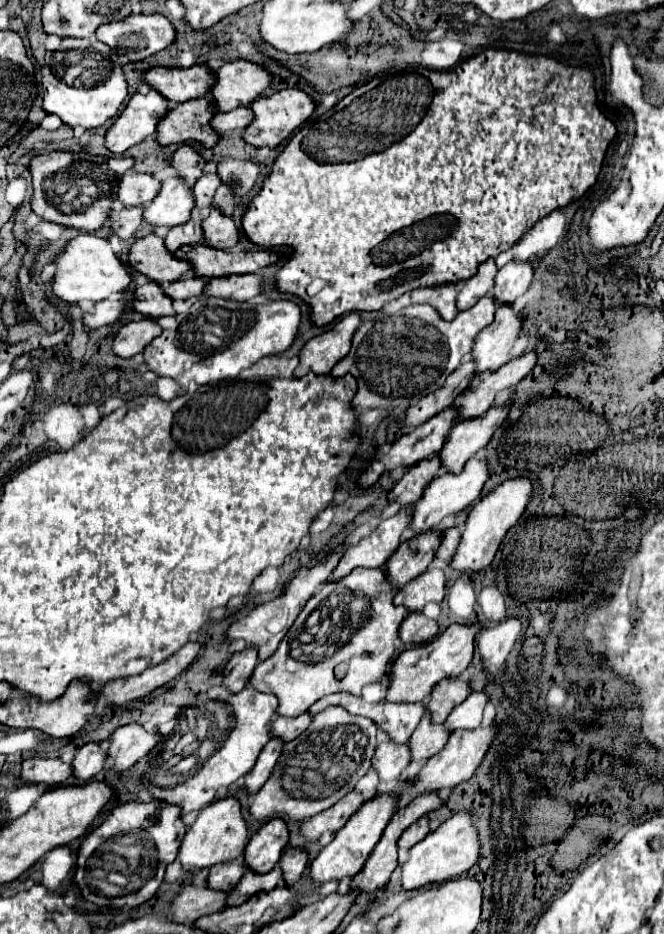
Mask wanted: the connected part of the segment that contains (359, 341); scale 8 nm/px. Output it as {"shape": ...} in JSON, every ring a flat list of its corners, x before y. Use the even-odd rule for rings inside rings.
{"shape":[[492,296,480,298,472,308,460,312,454,320,444,320,436,308,430,304,412,304,396,314,386,312,364,312,362,326,358,328,358,334,354,334,352,350,332,368,332,376,344,376,352,374,358,380,358,392,354,396,354,408,366,410,366,408,390,408,390,410,404,410,412,404,416,404,422,396,434,392,436,388,444,386,446,376,452,374,460,360,472,352,472,346,476,342,476,336,482,328,486,328,494,320,496,300]]}

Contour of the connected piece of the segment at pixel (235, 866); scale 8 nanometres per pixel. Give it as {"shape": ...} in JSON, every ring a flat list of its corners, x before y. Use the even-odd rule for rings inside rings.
{"shape":[[242,860,236,862,222,862,212,866,210,876,208,876,208,884,210,888,222,888,222,890,232,890,240,878,248,872,248,864]]}

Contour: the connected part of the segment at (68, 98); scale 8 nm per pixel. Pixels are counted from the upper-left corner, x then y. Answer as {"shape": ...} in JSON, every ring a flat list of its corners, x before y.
{"shape":[[64,38,58,50,46,52,42,68,44,104,50,114,58,114,70,128,98,128,118,116,122,102,128,96,122,56,98,38]]}

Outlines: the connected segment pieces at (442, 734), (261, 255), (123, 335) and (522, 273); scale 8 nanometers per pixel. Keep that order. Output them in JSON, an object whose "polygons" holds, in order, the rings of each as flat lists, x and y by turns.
{"polygons":[[[426,714,410,738,412,760,426,760,438,754,446,746,450,734,452,732,446,728,446,724,434,724,432,716]],[[194,244,182,246,174,252,180,260,188,260,194,266,198,276,230,276,230,274,246,274,258,272,282,258,280,252,270,250,256,250,256,252,224,252,212,248,208,244]],[[142,316,138,320,132,320,118,330,114,338,114,354,118,354,120,358,132,358,140,354,146,344,150,344,150,340,158,336,158,332,162,332,162,326,156,318]],[[510,260,496,274,494,298,502,304,512,304,518,296,526,294,534,278,534,266,530,260]]]}

